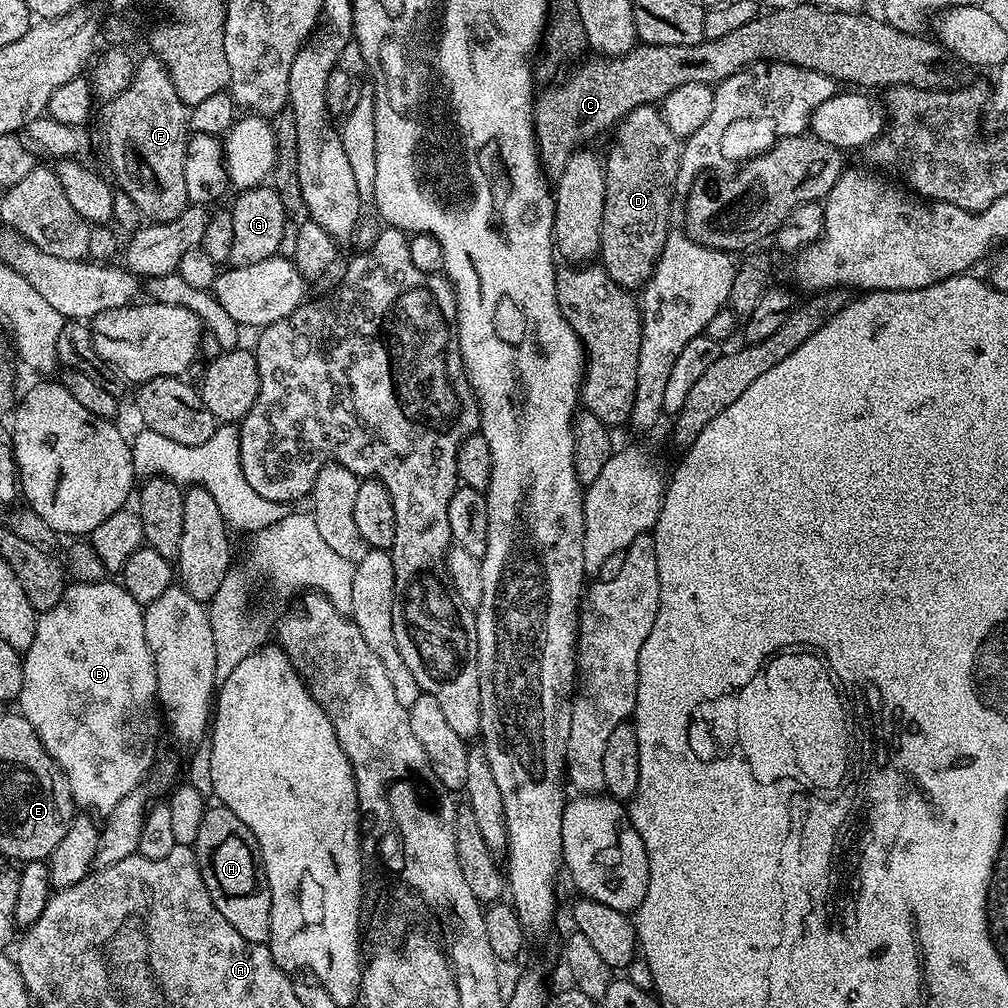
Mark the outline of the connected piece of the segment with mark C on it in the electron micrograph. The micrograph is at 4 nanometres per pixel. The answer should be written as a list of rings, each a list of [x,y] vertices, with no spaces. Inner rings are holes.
[[[818,6],[774,8],[756,15],[753,20],[746,22],[746,26],[726,34],[726,38],[704,39],[701,44],[682,46],[640,42],[623,56],[609,58],[600,54],[592,58],[596,60],[585,59],[571,69],[573,72],[561,84],[552,84],[541,92],[539,89],[535,97],[532,105],[532,126],[536,130],[536,151],[540,153],[541,165],[545,169],[553,168],[553,173],[558,174],[573,152],[587,145],[584,143],[594,139],[599,132],[608,127],[611,129],[627,112],[634,110],[639,104],[659,105],[666,98],[666,94],[670,94],[670,90],[678,90],[678,86],[687,86],[689,82],[718,85],[730,74],[747,68],[757,60],[781,60],[787,64],[802,66],[806,70],[821,72],[823,76],[828,76],[841,85],[859,86],[864,90],[872,90],[868,88],[884,90],[897,84],[915,88],[951,90],[967,81],[964,79],[967,78],[969,69],[935,39],[927,40],[924,34],[903,32],[883,18],[875,20],[868,15],[858,12],[828,12]]]

